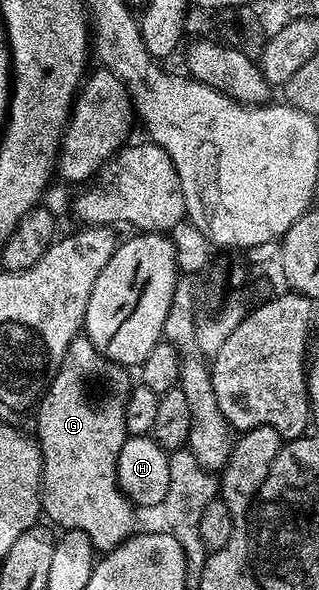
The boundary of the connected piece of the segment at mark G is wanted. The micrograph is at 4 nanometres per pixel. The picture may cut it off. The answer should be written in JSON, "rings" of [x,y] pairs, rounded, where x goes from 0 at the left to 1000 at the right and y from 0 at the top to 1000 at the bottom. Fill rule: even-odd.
{"rings":[[[245,569],[207,590],[207,603],[110,697],[107,736],[132,780],[125,863],[135,876],[150,876],[166,893],[270,902],[292,927],[313,936],[370,929],[429,897],[429,866],[411,846],[376,831],[364,805],[373,768],[408,741],[395,725],[395,685],[420,641],[401,634],[411,632],[392,622],[320,603],[273,569]]]}

